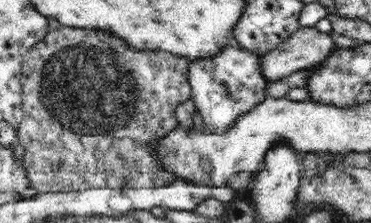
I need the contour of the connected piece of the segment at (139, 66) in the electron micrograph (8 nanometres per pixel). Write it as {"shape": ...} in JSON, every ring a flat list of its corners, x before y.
{"shape":[[51,18,49,32,45,40,33,46,32,50,25,56,23,64,23,117,17,125,19,143,25,149,25,165,29,167,29,175,33,181,34,194,51,192,85,192,93,189,153,189,165,188,181,180,179,173,165,167,163,163,164,141,169,139,180,128,177,121,177,108,185,104,187,100,193,99,194,86,192,85,191,63,185,58,177,58,168,52,139,51,126,46,122,40,113,36,110,32,93,30,93,28,73,28,63,26,63,23]]}

